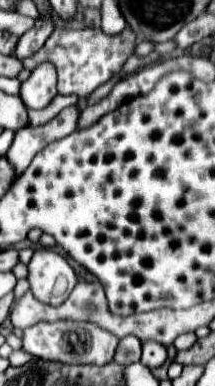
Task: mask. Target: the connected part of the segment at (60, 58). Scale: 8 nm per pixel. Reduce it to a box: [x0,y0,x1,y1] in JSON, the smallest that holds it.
[23,28,135,98]

